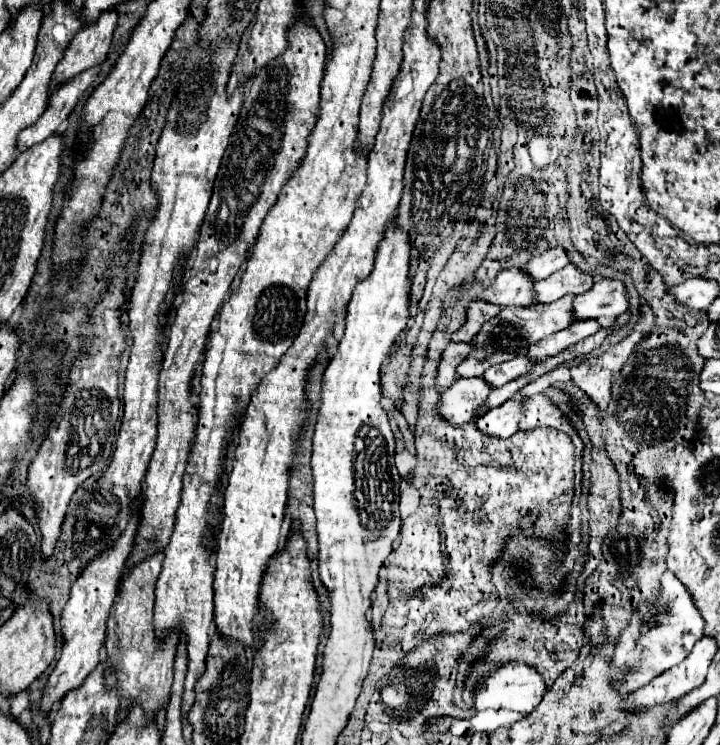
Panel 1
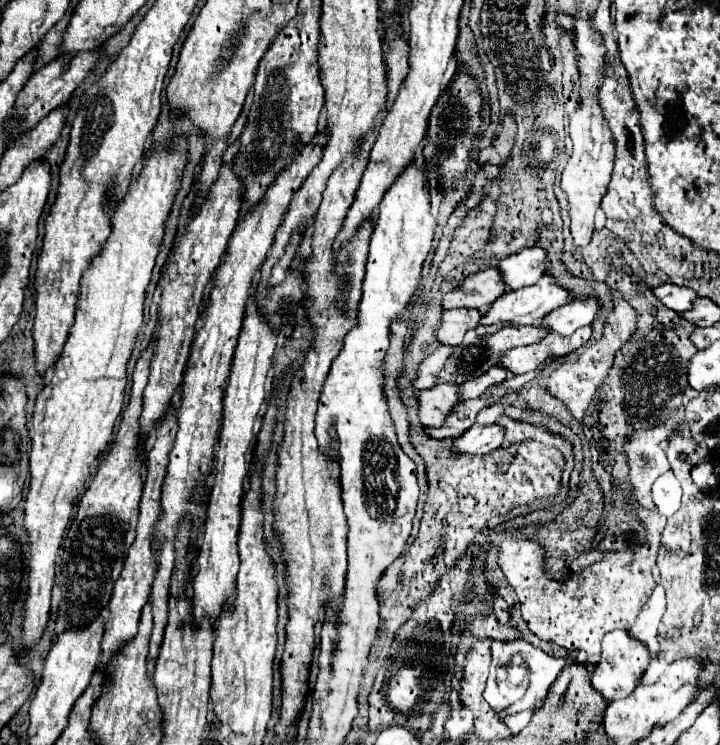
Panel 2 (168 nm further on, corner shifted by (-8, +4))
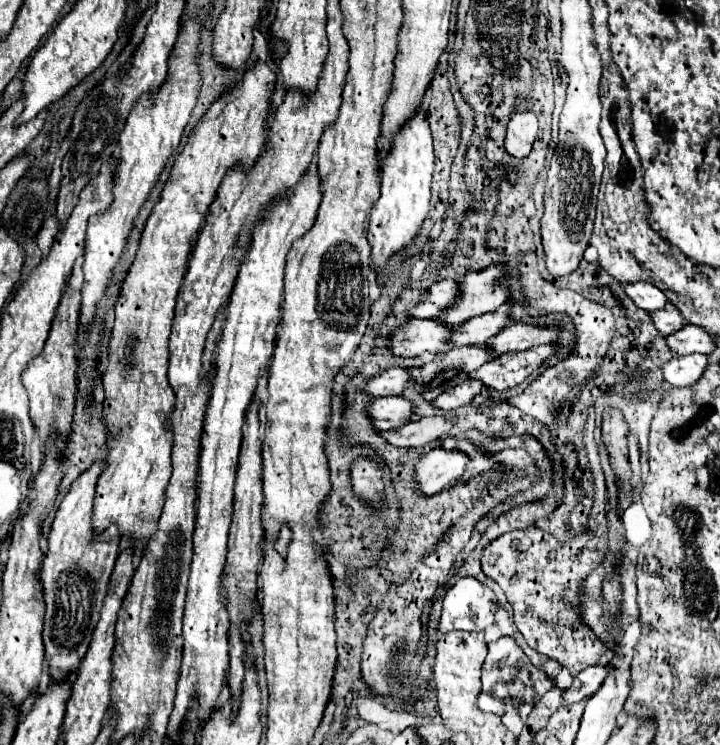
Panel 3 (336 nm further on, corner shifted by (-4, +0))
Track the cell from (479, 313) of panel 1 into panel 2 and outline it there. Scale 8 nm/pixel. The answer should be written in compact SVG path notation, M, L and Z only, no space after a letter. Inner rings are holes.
M443 310L441 314L441 322L435 330L435 338L437 342L445 344L445 346L459 346L463 342L463 336L467 330L473 330L479 320L481 320L481 312L479 310Z

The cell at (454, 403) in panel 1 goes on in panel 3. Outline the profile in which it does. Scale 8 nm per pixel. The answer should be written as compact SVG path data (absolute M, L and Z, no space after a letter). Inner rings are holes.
M403 396L375 398L369 406L369 416L373 418L373 426L381 432L399 430L413 416L413 402Z

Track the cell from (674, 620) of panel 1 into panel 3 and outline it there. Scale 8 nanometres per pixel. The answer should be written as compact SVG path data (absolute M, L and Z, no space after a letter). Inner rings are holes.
M593 664L585 668L579 676L573 678L571 688L565 690L565 704L573 704L583 698L591 698L599 690L601 682L605 682L609 672L613 672L611 664Z

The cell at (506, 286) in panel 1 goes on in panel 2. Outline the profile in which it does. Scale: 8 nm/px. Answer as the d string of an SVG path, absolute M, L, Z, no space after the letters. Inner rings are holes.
M485 268L471 276L467 276L457 288L447 292L443 296L441 306L445 310L451 308L475 308L475 310L487 310L489 304L493 304L501 294L505 292L505 284L501 280L501 274L497 268Z

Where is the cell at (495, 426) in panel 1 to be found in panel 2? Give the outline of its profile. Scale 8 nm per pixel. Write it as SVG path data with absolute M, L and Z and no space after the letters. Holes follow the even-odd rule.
M471 426L453 440L453 454L489 454L503 444L503 434L499 426Z

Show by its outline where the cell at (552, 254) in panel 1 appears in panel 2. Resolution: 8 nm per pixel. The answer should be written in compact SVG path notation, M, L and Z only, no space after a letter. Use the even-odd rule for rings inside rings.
M537 246L511 254L497 264L497 270L501 272L501 278L505 280L505 286L509 290L533 286L543 276L545 268L547 268L545 250Z

